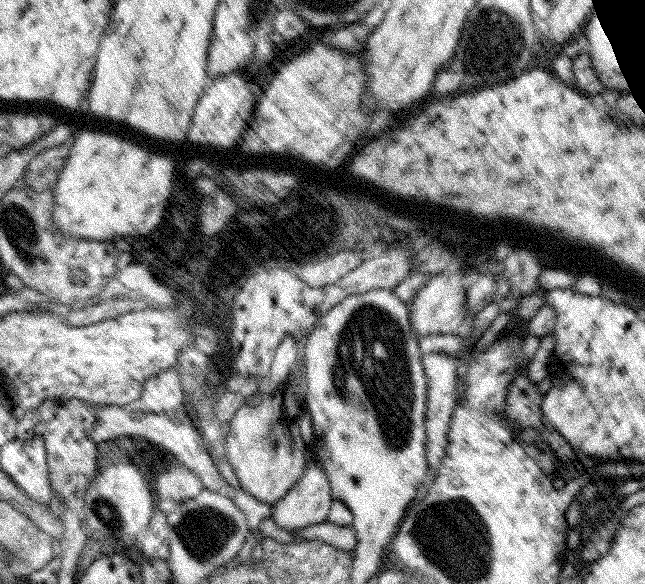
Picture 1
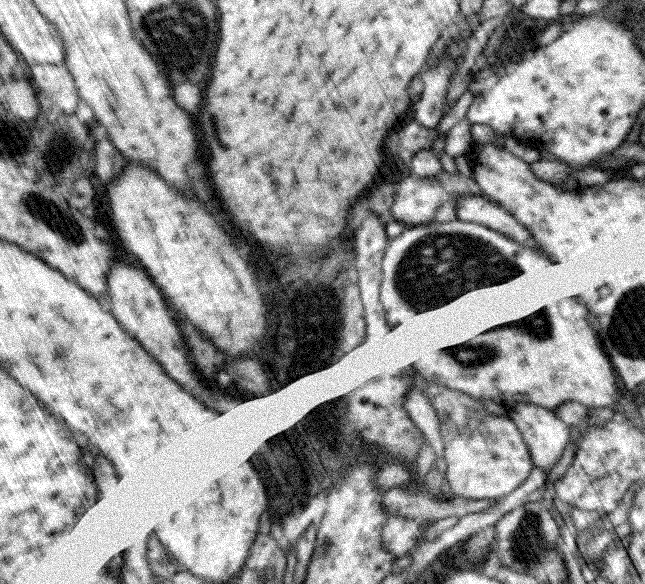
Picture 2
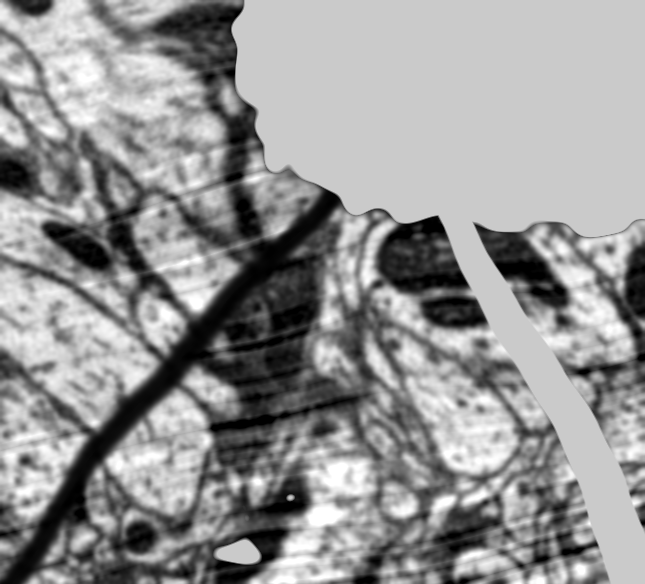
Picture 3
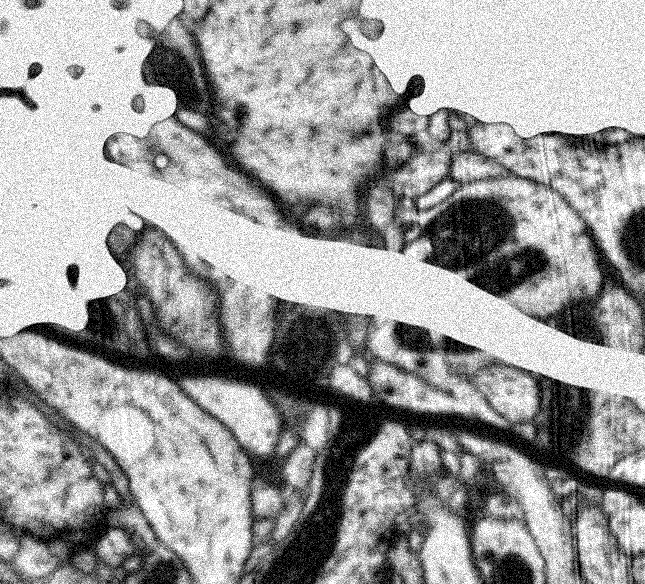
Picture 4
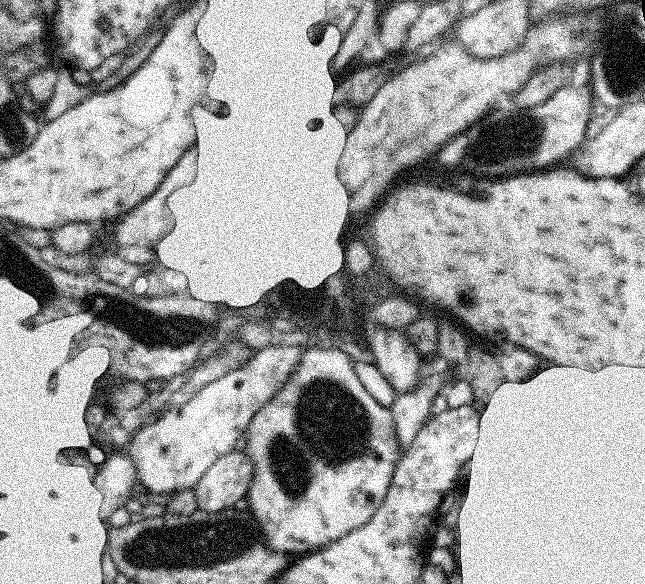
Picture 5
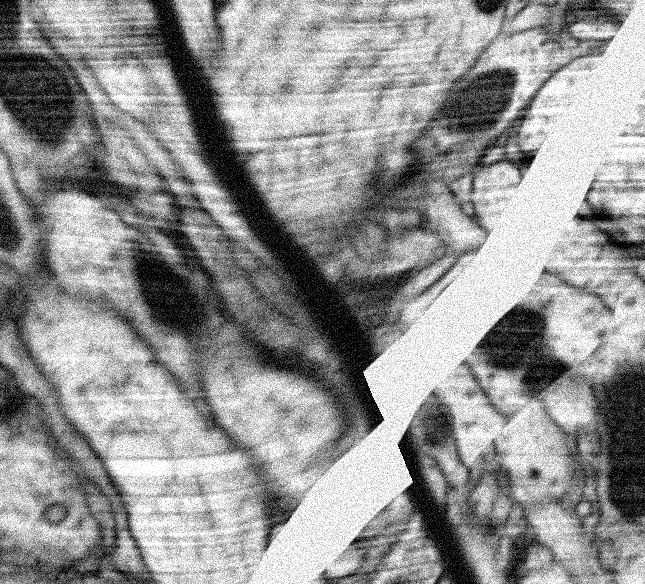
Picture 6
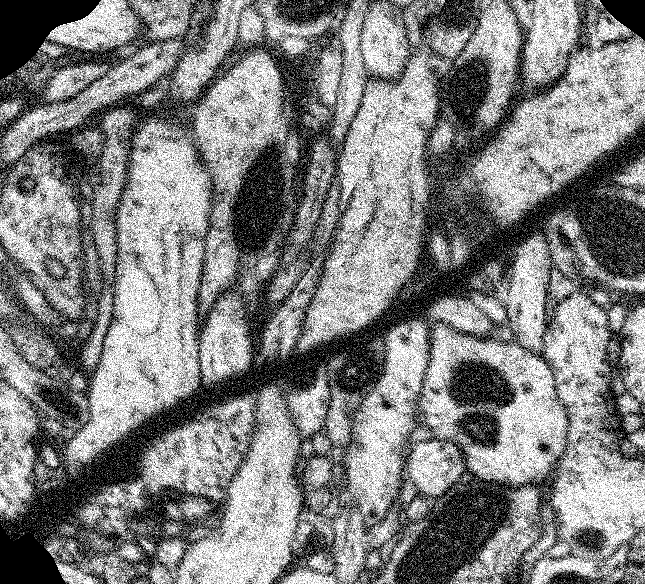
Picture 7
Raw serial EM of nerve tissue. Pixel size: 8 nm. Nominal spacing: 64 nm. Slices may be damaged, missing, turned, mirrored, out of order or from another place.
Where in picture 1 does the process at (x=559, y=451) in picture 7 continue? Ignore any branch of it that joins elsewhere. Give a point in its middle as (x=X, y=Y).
(x=360, y=383)

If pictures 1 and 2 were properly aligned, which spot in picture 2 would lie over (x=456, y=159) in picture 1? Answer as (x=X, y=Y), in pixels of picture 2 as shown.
(x=255, y=118)

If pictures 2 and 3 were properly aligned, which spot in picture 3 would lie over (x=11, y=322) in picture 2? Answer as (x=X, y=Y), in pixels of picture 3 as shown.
(x=26, y=332)

